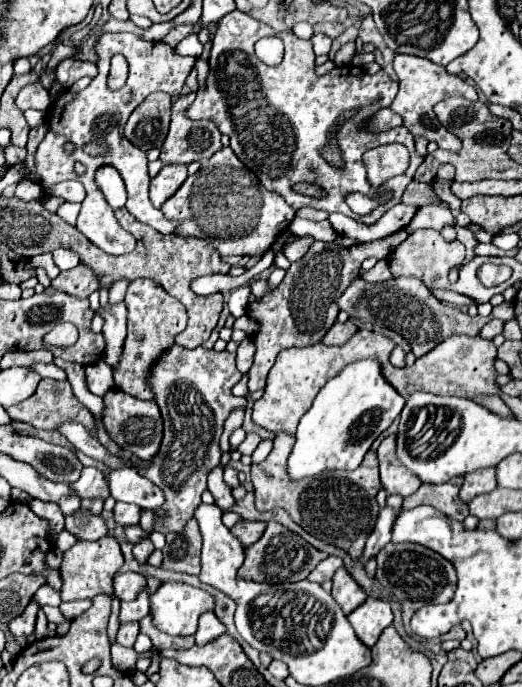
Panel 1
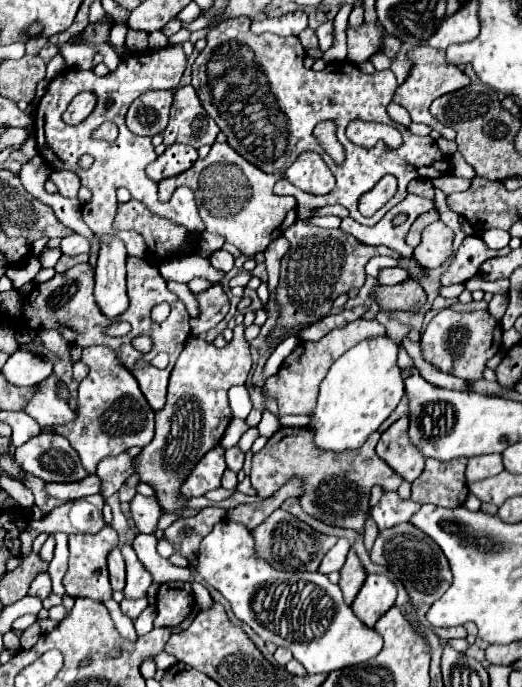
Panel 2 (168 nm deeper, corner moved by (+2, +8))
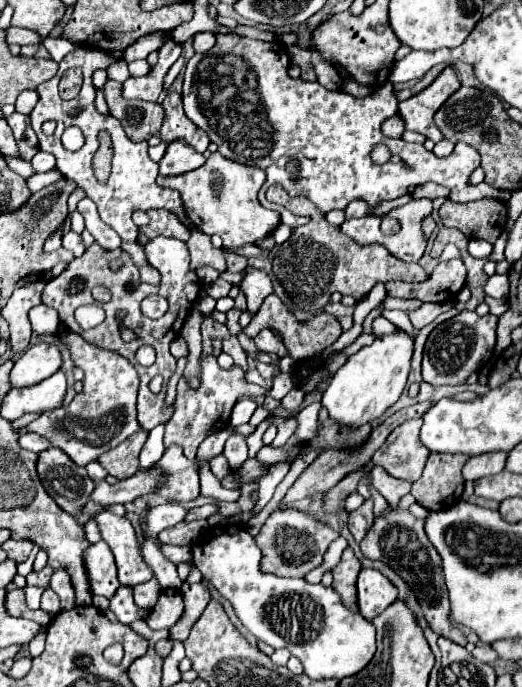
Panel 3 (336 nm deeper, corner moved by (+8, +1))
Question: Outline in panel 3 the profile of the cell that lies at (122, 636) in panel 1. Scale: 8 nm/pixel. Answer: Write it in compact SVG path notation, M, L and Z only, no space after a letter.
M119 587L117 593L111 597L111 605L109 609L115 613L115 617L121 621L121 623L133 623L137 619L141 619L147 611L137 607L135 601L133 601L133 589L131 587Z

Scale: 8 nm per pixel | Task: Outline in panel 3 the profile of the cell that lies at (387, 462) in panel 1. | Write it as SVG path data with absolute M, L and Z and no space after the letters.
M411 419L393 429L387 441L373 455L373 463L383 467L391 477L417 481L423 471L423 445L419 441L421 419Z

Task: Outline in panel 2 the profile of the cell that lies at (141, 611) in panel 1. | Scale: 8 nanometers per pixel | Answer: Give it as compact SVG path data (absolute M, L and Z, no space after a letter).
M123 544L121 554L123 554L125 566L127 566L127 586L123 590L125 598L143 598L147 588L151 586L153 578L151 578L149 570L139 562L131 544Z

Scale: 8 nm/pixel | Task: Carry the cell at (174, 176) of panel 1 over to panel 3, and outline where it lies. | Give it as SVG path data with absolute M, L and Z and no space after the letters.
M175 141L167 145L167 151L159 163L159 175L183 175L187 171L193 171L205 163L205 157L197 153L193 147L189 147L185 141Z

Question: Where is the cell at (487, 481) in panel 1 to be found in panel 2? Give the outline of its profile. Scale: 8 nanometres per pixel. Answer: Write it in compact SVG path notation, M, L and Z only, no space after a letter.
M485 454L485 456L469 458L469 464L467 464L467 484L475 482L475 480L489 478L489 476L495 476L501 470L503 470L501 454Z

